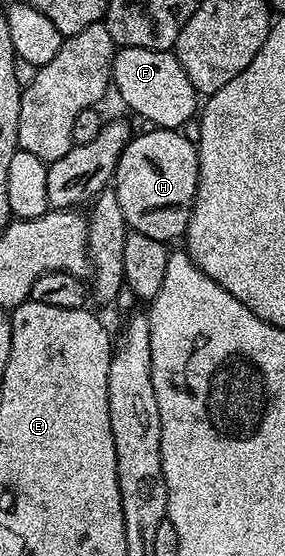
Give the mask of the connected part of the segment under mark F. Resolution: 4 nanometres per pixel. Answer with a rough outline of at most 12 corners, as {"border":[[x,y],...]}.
{"border":[[121,47],[112,88],[150,126],[180,130],[199,95],[164,49]]}

